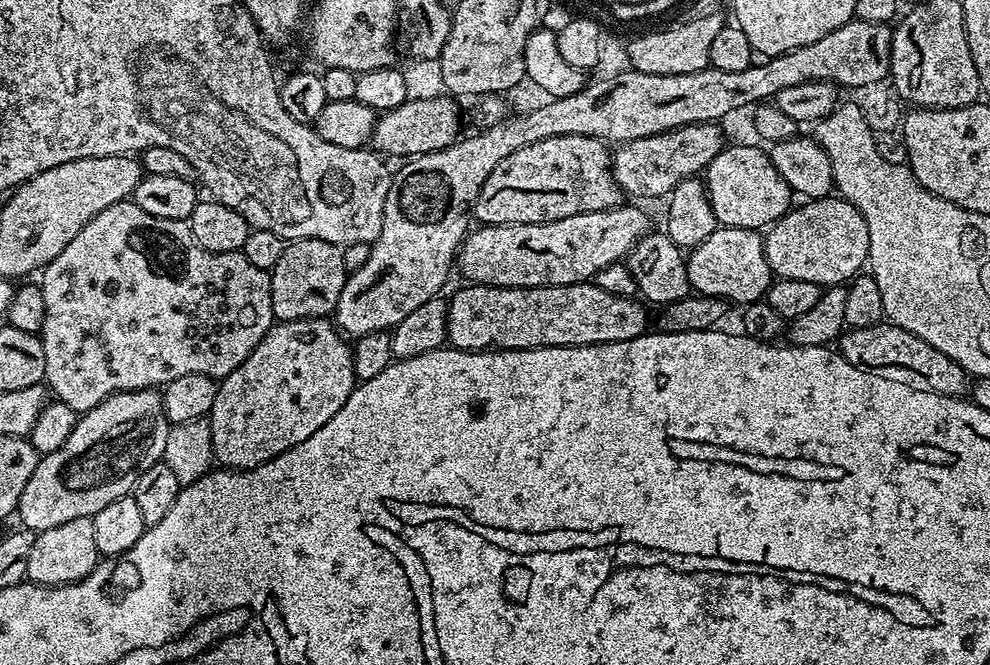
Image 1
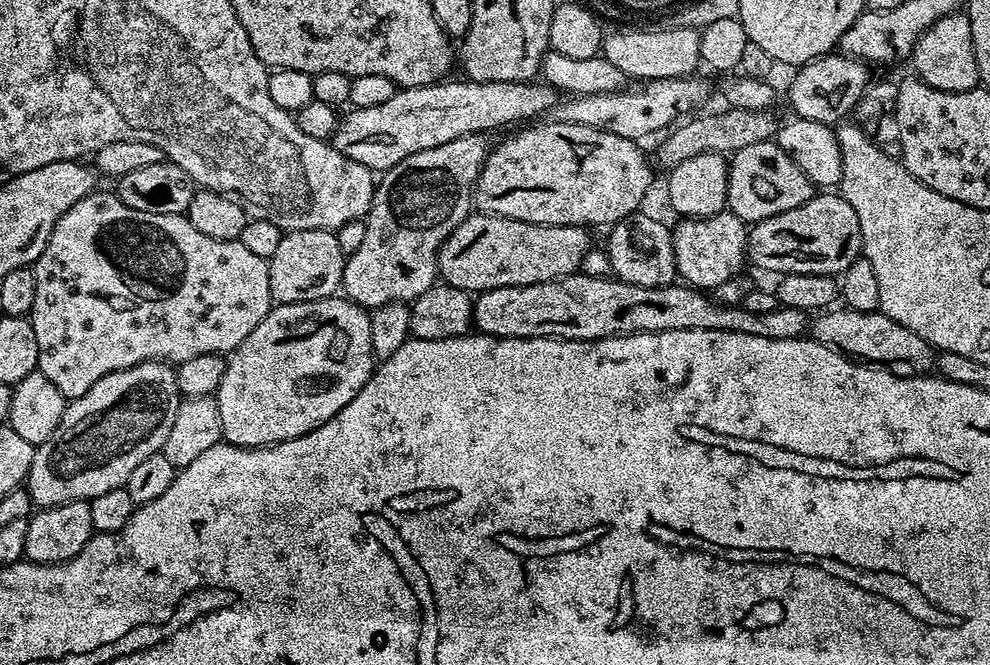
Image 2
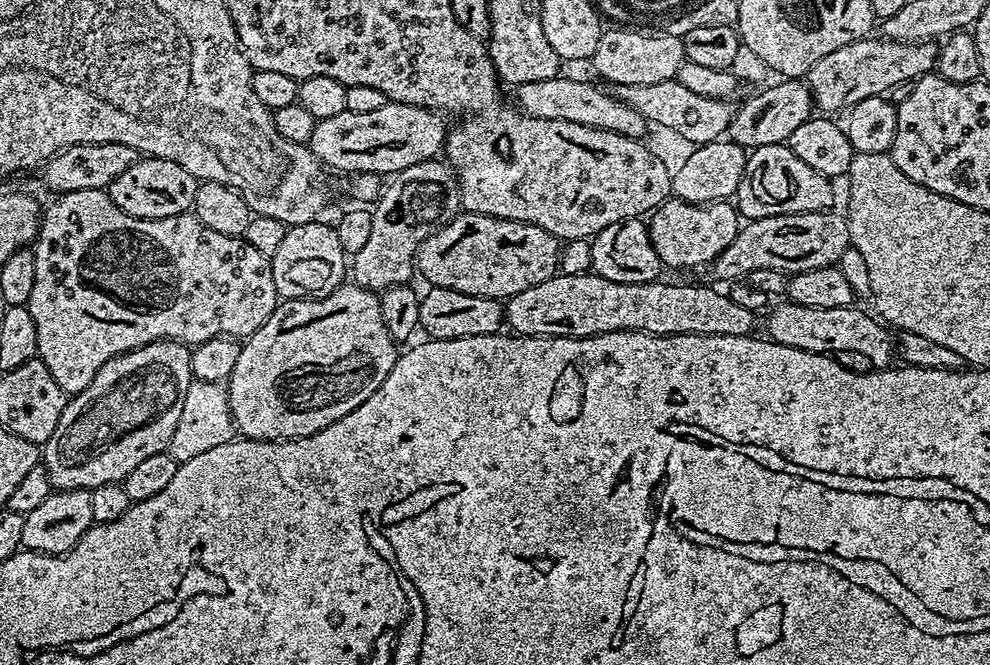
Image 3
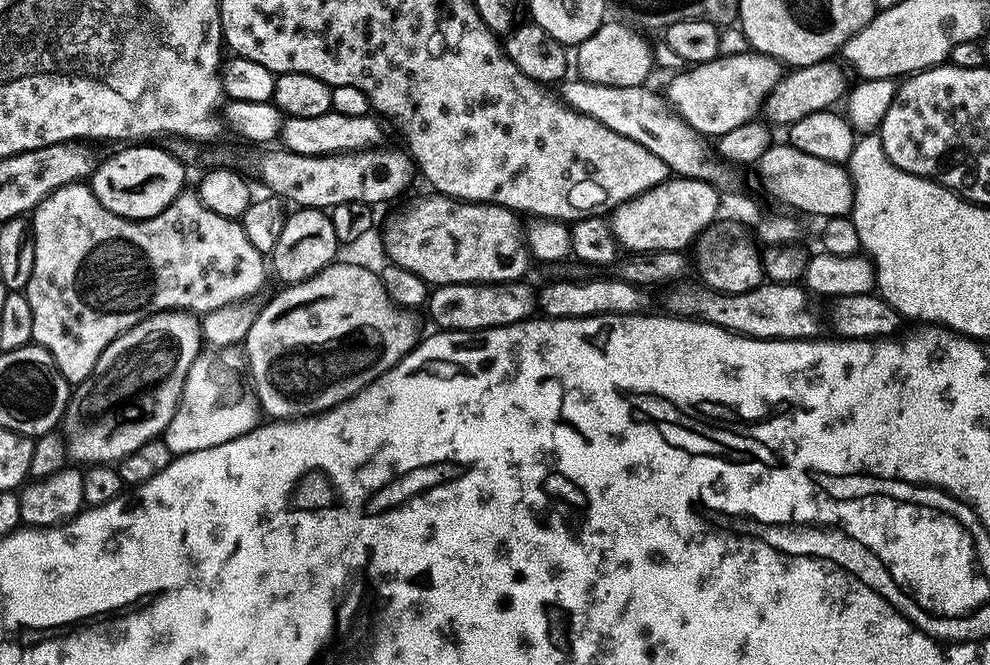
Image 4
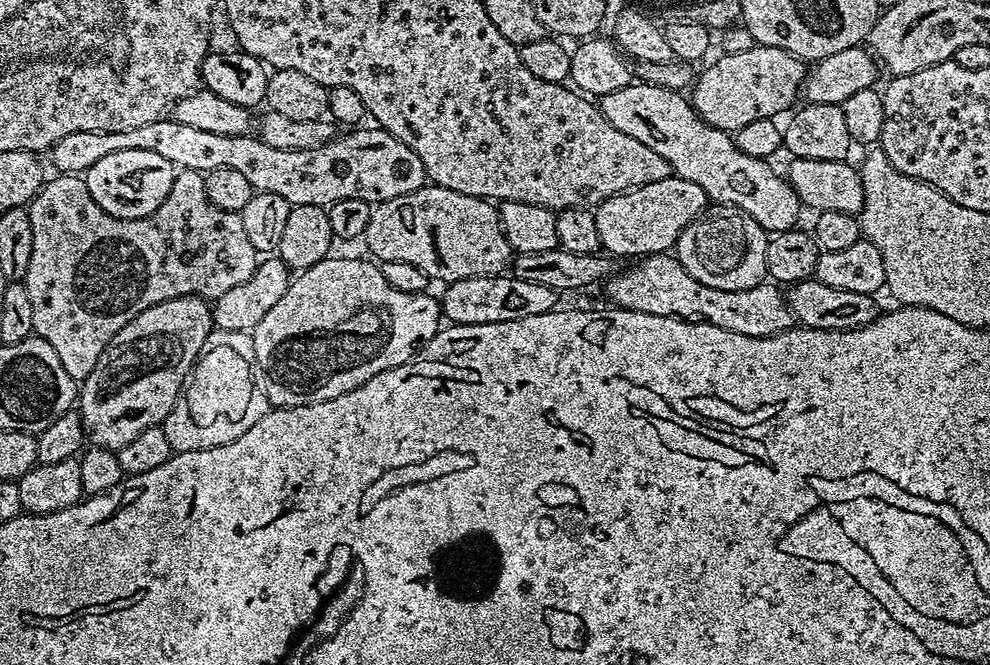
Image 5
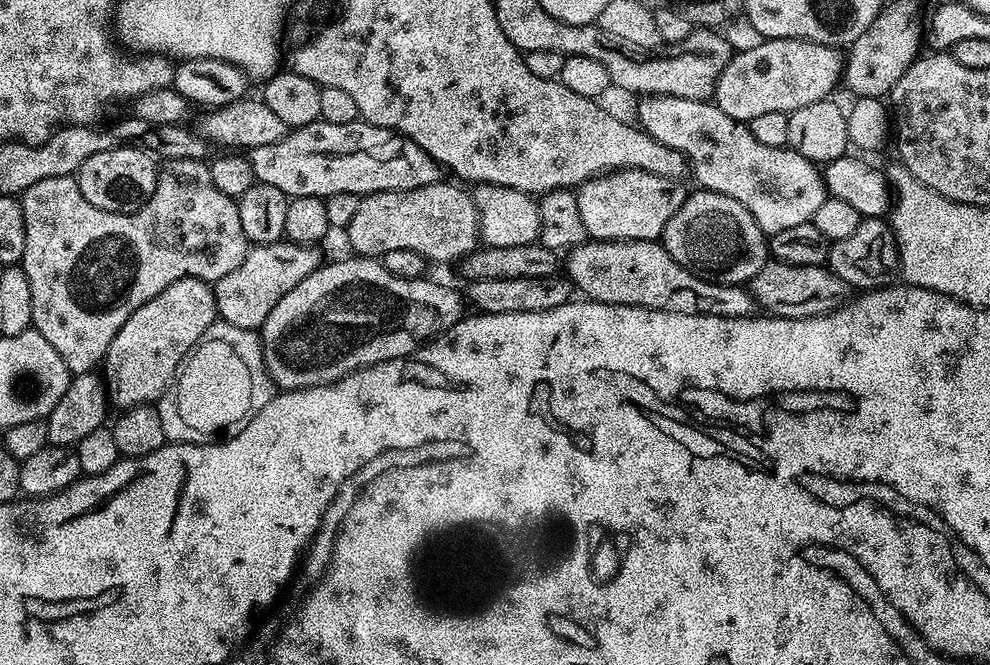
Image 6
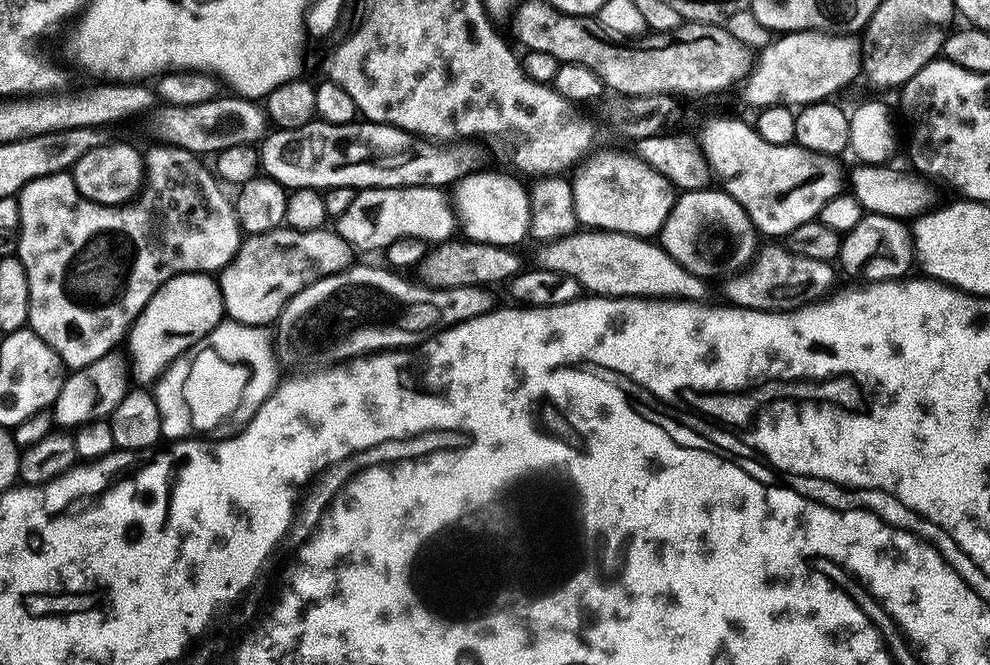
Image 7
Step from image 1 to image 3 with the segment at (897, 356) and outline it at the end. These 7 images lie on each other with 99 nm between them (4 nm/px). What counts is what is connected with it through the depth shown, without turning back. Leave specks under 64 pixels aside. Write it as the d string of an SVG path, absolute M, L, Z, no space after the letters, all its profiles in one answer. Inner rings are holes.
M785 299L783 303L774 305L768 316L767 335L774 342L794 346L798 350L835 354L840 358L861 356L869 360L872 363L869 365L876 370L893 363L893 333L871 311L863 312L857 306L804 306L790 299Z

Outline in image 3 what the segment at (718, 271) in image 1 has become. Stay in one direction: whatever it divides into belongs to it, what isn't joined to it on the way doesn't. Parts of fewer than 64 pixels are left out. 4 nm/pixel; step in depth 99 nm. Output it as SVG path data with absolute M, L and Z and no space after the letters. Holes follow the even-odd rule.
M668 198L657 203L652 214L652 220L647 221L648 233L660 255L661 265L672 270L699 264L710 265L727 247L733 245L738 229L737 209L728 200L698 204L689 200Z

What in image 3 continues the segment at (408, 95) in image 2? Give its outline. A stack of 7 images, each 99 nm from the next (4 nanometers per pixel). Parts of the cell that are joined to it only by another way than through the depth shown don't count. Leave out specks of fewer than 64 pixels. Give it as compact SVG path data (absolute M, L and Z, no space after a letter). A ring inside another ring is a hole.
M558 74L554 78L546 78L542 82L526 82L515 89L515 99L519 107L531 113L532 116L547 120L566 120L578 122L595 128L605 128L623 136L633 138L643 137L646 119L634 106L620 100L611 91L603 92L596 84L588 80L571 80L565 74ZM386 102L378 106L378 110L365 112L349 112L347 110L334 114L330 118L322 118L316 122L311 134L308 136L307 145L312 149L316 159L321 165L332 168L341 168L347 174L358 172L374 172L377 174L395 174L401 172L406 166L417 164L423 160L431 160L442 148L442 128L440 120L431 108L419 108L416 104L397 104Z

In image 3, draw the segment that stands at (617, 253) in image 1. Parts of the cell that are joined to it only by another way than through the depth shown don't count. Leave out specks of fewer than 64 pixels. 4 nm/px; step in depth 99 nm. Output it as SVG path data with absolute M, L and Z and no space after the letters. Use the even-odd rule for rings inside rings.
M467 210L447 220L433 227L416 250L415 271L421 272L431 287L507 298L557 275L562 244L542 226Z

